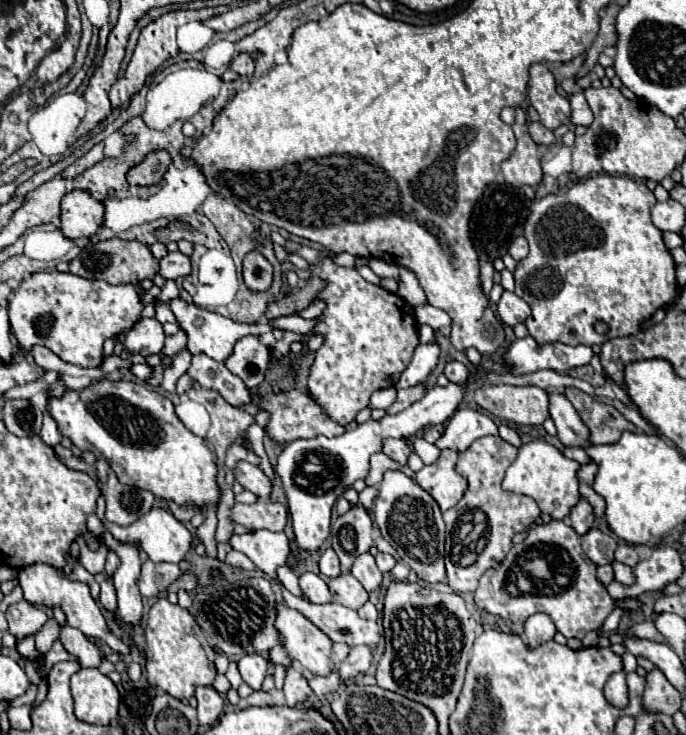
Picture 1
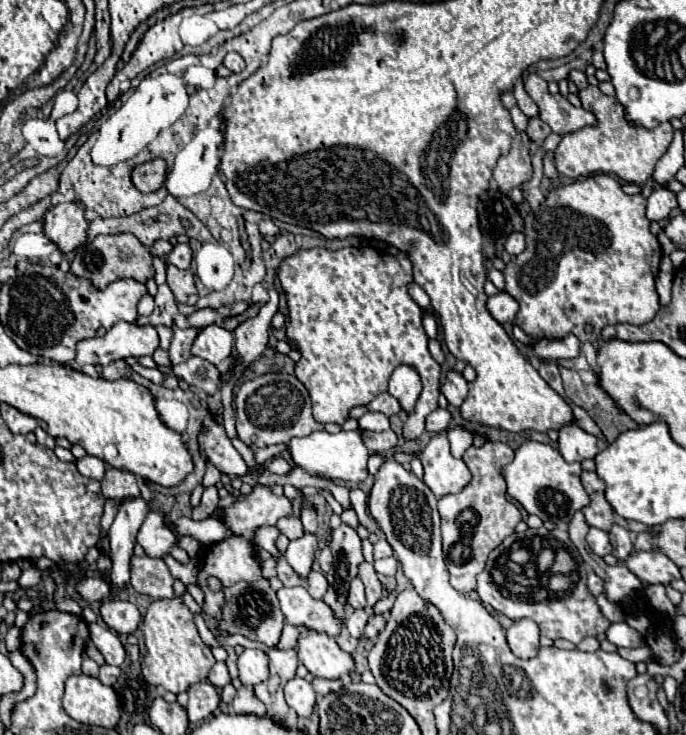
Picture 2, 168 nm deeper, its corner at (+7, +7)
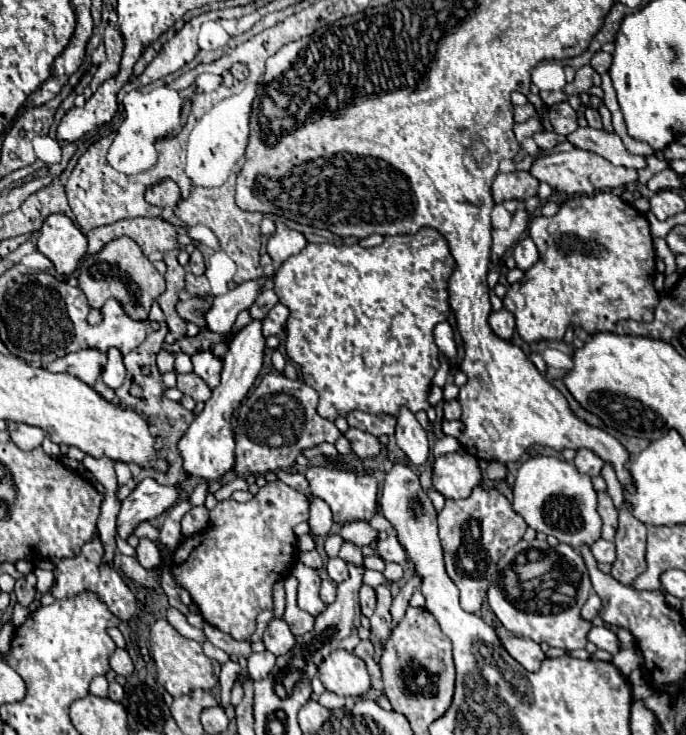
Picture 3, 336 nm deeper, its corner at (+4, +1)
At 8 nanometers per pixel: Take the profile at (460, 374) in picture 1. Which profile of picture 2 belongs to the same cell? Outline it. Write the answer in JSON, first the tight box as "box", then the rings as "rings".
{"box":[442,371,468,407],"rings":[[[448,371],[446,379],[442,383],[442,395],[448,399],[450,405],[460,407],[462,401],[466,399],[466,395],[468,395],[468,383],[466,383],[466,379],[460,373]]]}

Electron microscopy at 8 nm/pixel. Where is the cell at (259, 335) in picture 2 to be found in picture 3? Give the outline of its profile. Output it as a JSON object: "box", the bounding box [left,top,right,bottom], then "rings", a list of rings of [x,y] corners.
{"box":[263,303,289,337],"rings":[[[277,303],[277,305],[267,313],[267,317],[263,319],[263,337],[279,335],[279,331],[285,327],[287,315],[289,315],[289,311],[285,309],[285,305]]]}

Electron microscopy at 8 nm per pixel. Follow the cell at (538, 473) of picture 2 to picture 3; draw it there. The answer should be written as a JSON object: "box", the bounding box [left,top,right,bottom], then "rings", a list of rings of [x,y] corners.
{"box":[513,457,601,547],"rings":[[[531,457],[527,459],[515,477],[513,485],[513,509],[527,521],[535,531],[543,531],[545,535],[555,535],[561,543],[571,547],[579,547],[583,543],[591,545],[601,537],[601,517],[597,513],[597,493],[591,485],[591,477],[579,473],[571,463],[557,457]]]}

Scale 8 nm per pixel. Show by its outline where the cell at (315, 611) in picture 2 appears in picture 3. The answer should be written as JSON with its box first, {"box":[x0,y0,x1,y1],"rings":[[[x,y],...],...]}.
{"box":[283,577,315,635],"rings":[[[289,577],[285,581],[285,593],[287,593],[287,603],[285,603],[285,613],[283,619],[287,621],[289,629],[293,635],[305,635],[309,631],[313,631],[315,627],[315,617],[309,615],[307,611],[297,607],[297,579]]]}

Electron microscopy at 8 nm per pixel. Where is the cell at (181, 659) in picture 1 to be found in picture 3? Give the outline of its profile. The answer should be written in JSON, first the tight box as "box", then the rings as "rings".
{"box":[149,619,221,697],"rings":[[[159,619],[151,627],[151,647],[149,647],[149,651],[151,651],[151,657],[157,665],[157,681],[165,687],[165,691],[169,695],[181,697],[181,695],[187,695],[193,689],[209,691],[213,685],[217,685],[221,665],[211,661],[203,653],[203,647],[197,641],[191,641],[191,639],[185,639],[183,635],[179,635],[179,631],[167,619]]]}

